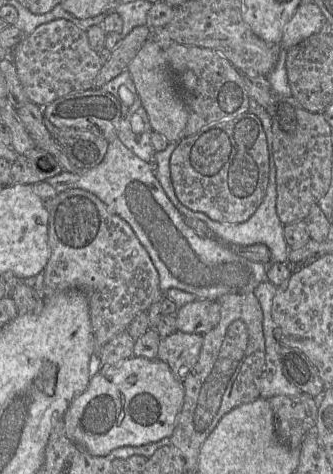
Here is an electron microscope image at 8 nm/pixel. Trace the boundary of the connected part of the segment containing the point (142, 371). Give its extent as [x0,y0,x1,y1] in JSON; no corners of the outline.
[63,356,184,456]

